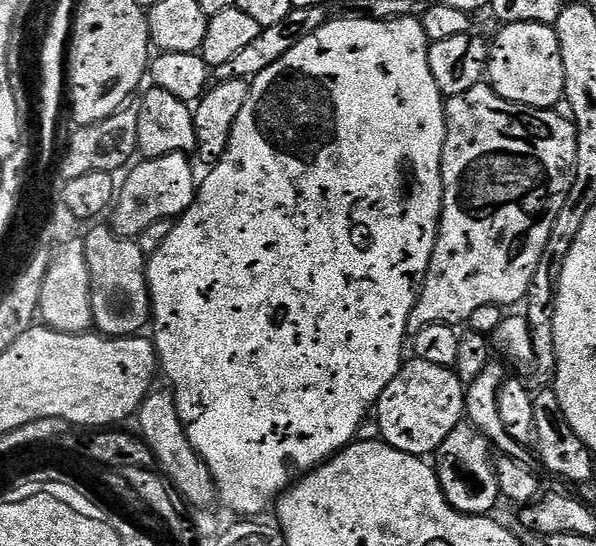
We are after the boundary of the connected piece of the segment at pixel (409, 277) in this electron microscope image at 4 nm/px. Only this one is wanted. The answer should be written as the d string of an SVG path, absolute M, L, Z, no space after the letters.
M397 17L391 21L374 21L368 19L330 19L326 24L321 25L308 39L300 39L288 55L276 59L272 67L260 71L250 81L250 94L248 103L244 103L236 123L232 127L232 135L228 139L226 154L221 157L209 170L206 178L201 178L197 186L194 202L188 207L188 211L175 220L172 227L172 235L164 239L156 252L149 254L146 266L146 278L150 284L150 304L152 306L152 340L154 348L158 351L158 360L163 374L170 376L172 392L175 397L179 417L186 428L187 439L191 441L192 447L211 472L214 484L217 485L217 500L242 519L258 519L263 515L266 508L275 504L276 498L290 488L296 475L303 471L316 469L330 460L335 453L345 449L358 436L358 428L362 421L371 416L372 410L377 406L380 395L388 383L402 370L404 356L402 348L407 348L408 319L412 315L412 307L418 302L418 296L422 293L422 284L428 271L428 263L432 259L432 251L436 247L438 238L438 224L442 218L442 152L444 151L444 139L446 138L446 107L444 96L439 91L436 79L433 78L429 69L429 49L431 42L424 35L424 27L417 17Z

